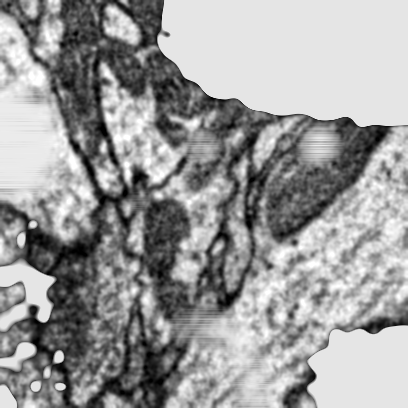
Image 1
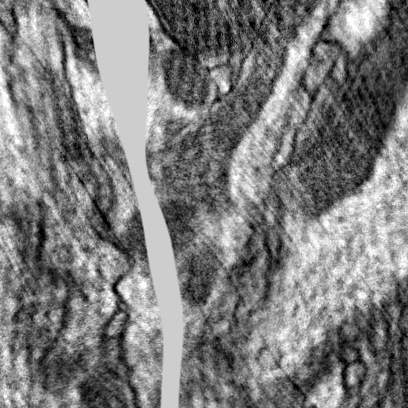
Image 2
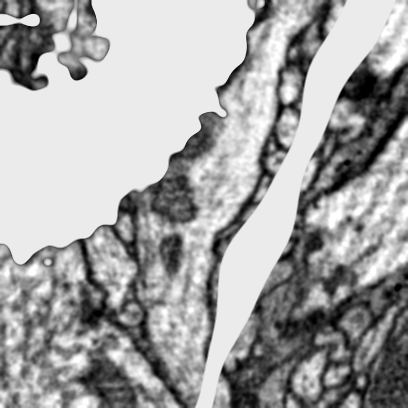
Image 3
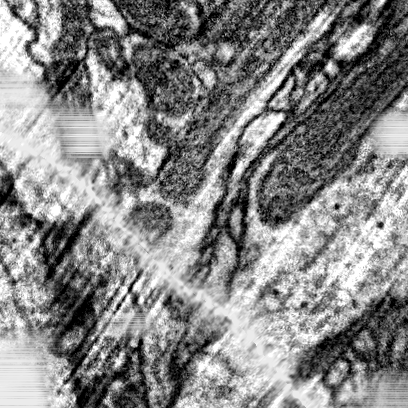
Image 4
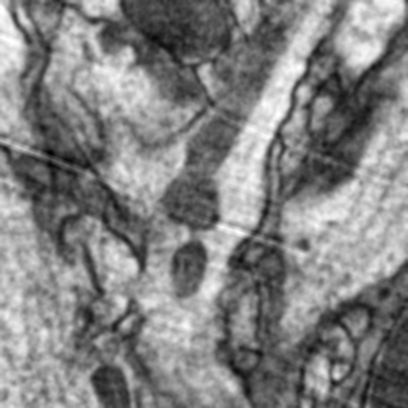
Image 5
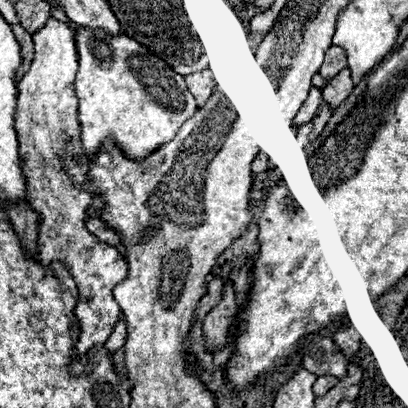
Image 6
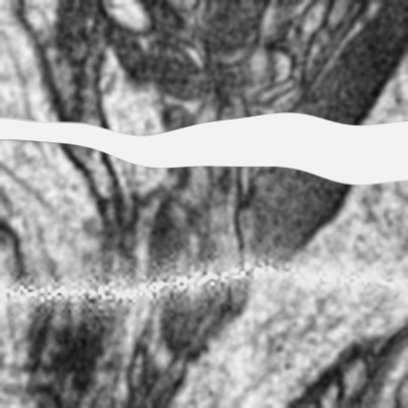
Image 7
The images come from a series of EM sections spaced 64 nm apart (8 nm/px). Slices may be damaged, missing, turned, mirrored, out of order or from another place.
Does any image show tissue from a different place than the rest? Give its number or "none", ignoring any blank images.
none

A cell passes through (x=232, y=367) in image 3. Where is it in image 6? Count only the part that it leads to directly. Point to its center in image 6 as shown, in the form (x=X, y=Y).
(x=216, y=325)

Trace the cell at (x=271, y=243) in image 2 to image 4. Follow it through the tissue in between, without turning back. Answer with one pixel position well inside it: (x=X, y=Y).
(x=236, y=223)

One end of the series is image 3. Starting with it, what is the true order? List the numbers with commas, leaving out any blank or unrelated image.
3, 5, 6, 2, 4, 1, 7

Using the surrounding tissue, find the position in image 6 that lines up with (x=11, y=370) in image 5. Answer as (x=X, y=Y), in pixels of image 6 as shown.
(x=8, y=383)

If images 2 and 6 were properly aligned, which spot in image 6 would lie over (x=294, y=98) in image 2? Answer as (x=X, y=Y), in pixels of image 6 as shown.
(x=304, y=90)

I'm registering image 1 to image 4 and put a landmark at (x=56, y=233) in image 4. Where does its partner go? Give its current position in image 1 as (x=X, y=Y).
(x=45, y=225)

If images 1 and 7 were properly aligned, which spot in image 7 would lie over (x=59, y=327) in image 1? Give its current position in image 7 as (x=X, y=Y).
(x=64, y=365)

